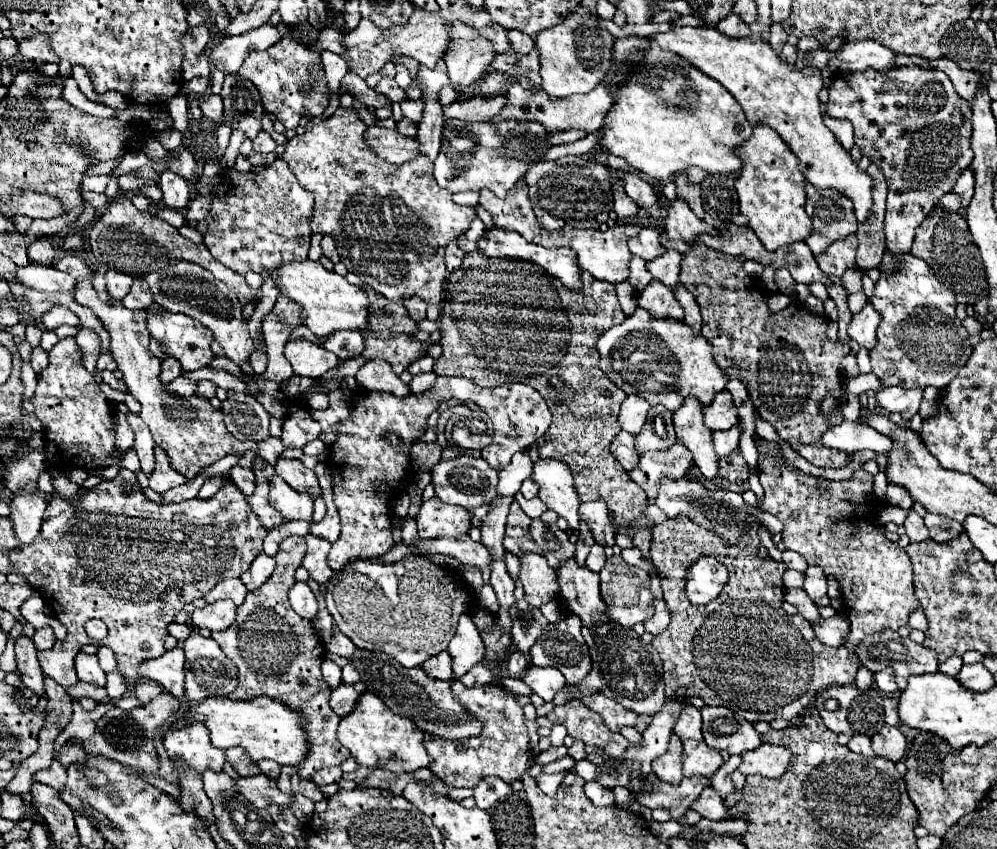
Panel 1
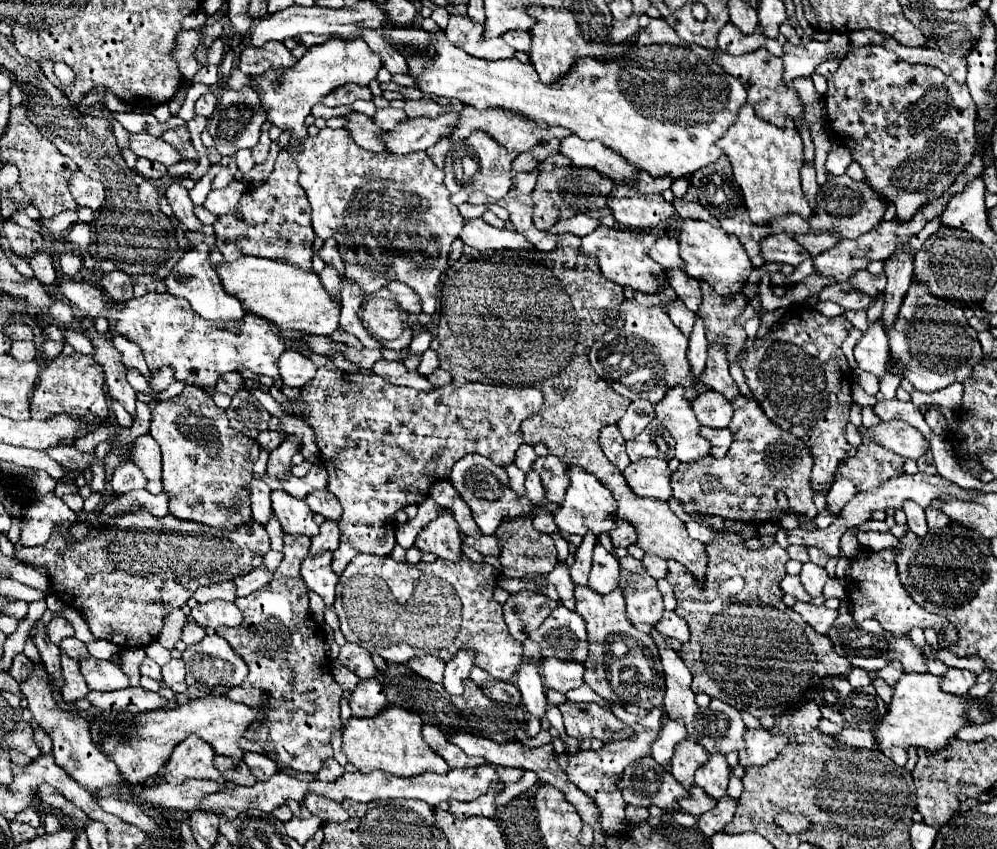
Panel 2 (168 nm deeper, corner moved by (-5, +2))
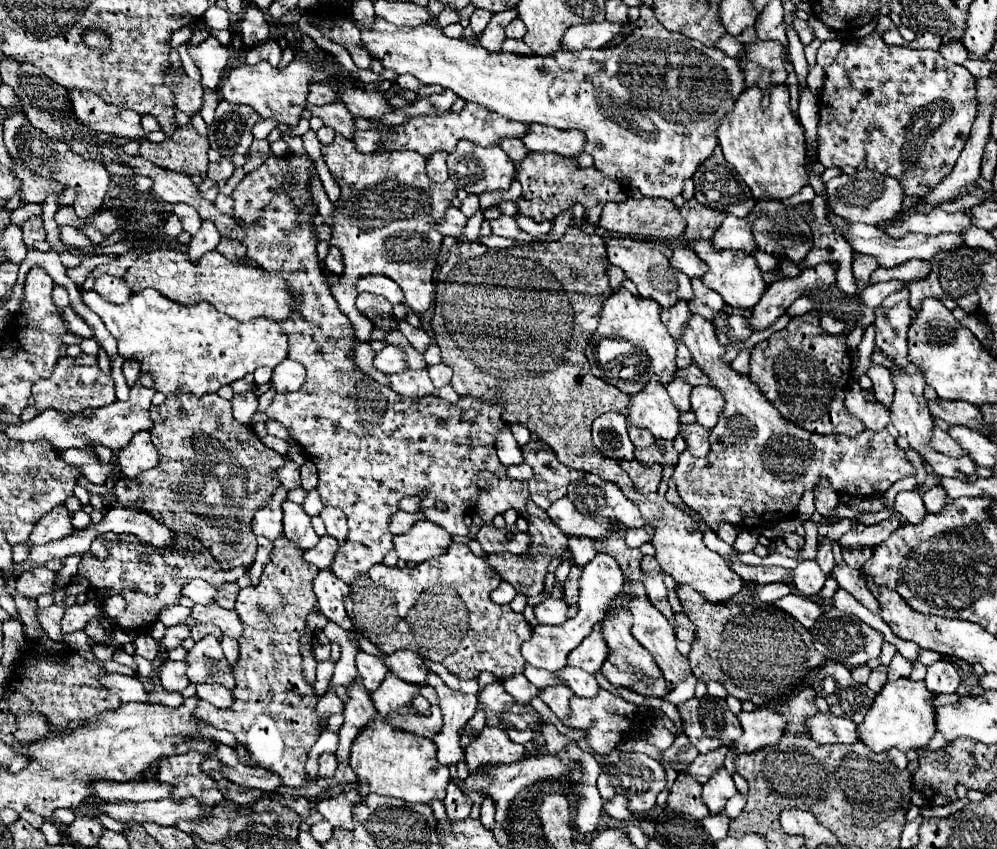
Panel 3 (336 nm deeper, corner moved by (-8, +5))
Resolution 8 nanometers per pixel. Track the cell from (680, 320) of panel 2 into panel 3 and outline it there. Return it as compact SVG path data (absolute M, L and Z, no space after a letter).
M692 316L684 328L682 344L692 354L692 360L698 368L704 368L704 374L710 378L710 384L718 388L726 400L724 410L720 412L720 420L710 430L710 452L708 456L696 458L692 454L680 454L680 462L674 468L674 482L680 498L686 506L696 510L712 530L720 522L728 522L740 528L772 528L778 522L792 518L796 512L798 500L804 490L814 488L818 478L828 478L834 492L842 492L848 496L878 496L884 494L894 482L914 476L914 466L906 458L906 452L900 450L888 430L882 432L860 432L856 438L844 434L812 434L792 422L788 422L780 412L764 398L760 388L750 382L748 374L736 372L730 364L724 364L724 346L716 340L716 330L702 316Z

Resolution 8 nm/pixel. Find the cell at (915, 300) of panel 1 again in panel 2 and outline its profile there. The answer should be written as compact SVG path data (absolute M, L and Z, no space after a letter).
M911 283L895 323L885 331L889 335L891 347L889 359L893 365L899 363L905 369L903 379L911 381L911 385L919 391L933 393L955 381L963 383L967 375L971 375L971 357L981 357L981 345L977 331L967 323L961 307L945 303L945 299L937 299L935 295L923 293L923 289L925 283Z

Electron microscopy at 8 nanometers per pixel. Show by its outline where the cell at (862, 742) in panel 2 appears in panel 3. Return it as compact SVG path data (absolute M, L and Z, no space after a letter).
M816 712L806 720L806 734L818 744L854 744L858 740L856 724L848 718L836 718L832 712Z

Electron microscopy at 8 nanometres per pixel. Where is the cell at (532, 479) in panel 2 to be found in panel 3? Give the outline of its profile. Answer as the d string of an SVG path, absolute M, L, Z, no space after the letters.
M514 464L512 468L508 468L508 476L510 478L518 478L518 480L530 480L532 478L532 468L528 464Z

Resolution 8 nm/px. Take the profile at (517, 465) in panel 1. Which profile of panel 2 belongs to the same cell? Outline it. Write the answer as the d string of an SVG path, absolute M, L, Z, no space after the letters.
M523 443L523 445L517 449L517 453L515 453L515 465L517 465L523 473L533 471L533 463L535 463L535 459L537 459L537 455L535 455L533 447L527 445L527 443Z

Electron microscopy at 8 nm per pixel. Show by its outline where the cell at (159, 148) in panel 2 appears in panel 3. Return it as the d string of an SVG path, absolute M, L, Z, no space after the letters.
M70 88L68 98L76 120L94 132L106 132L120 138L142 138L146 134L140 126L140 114L136 116L136 112L106 104L90 90Z

